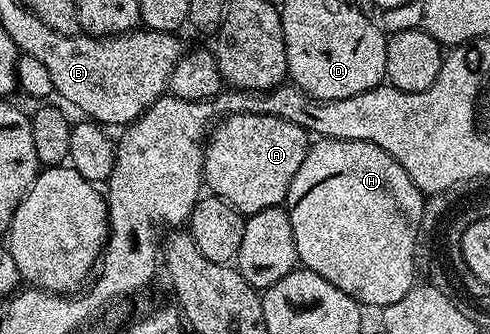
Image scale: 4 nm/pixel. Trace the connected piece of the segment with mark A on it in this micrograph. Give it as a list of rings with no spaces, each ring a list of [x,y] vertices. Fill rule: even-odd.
[[[230,113],[212,126],[204,144],[204,184],[212,196],[222,197],[242,215],[284,206],[291,179],[295,179],[310,144],[310,134],[295,123],[287,123],[287,119],[262,113]]]

